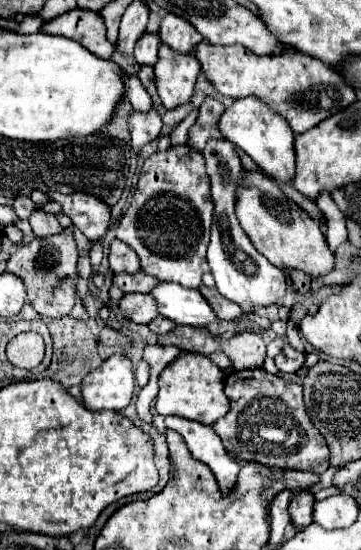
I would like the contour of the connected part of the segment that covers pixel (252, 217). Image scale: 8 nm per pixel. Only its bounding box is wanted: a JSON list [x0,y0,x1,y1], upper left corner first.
[235,170,333,276]

